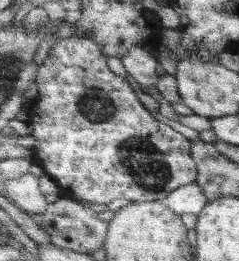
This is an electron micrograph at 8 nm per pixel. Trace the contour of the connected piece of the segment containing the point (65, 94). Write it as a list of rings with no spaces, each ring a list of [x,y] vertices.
[[[77,36],[57,41],[45,63],[39,67],[36,84],[39,89],[39,97],[29,109],[28,115],[28,123],[33,128],[31,135],[40,143],[36,150],[34,150],[35,163],[44,167],[46,173],[54,178],[65,197],[104,204],[112,203],[115,198],[125,198],[131,202],[165,200],[176,189],[186,187],[185,185],[190,185],[198,181],[199,167],[197,160],[193,156],[192,139],[188,139],[179,130],[177,131],[170,125],[166,125],[166,123],[162,123],[162,121],[154,118],[150,111],[142,104],[142,101],[140,101],[140,97],[134,91],[132,83],[126,78],[116,75],[108,67],[107,55],[101,53],[101,47],[96,41],[82,39],[82,37]]]

